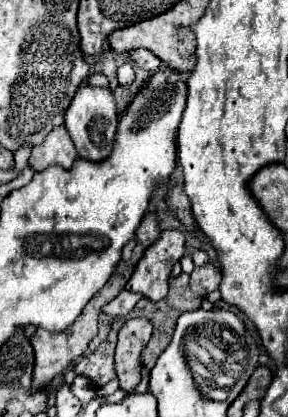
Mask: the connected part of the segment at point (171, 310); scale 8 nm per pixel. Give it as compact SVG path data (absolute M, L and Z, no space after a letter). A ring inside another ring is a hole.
M180 274L178 278L170 278L170 292L160 302L150 302L148 298L142 298L128 318L144 316L152 322L154 334L148 342L148 368L152 368L158 360L158 356L166 350L166 346L172 340L172 332L176 326L176 320L180 314L194 310L200 306L198 296L192 294L188 286L188 274Z

